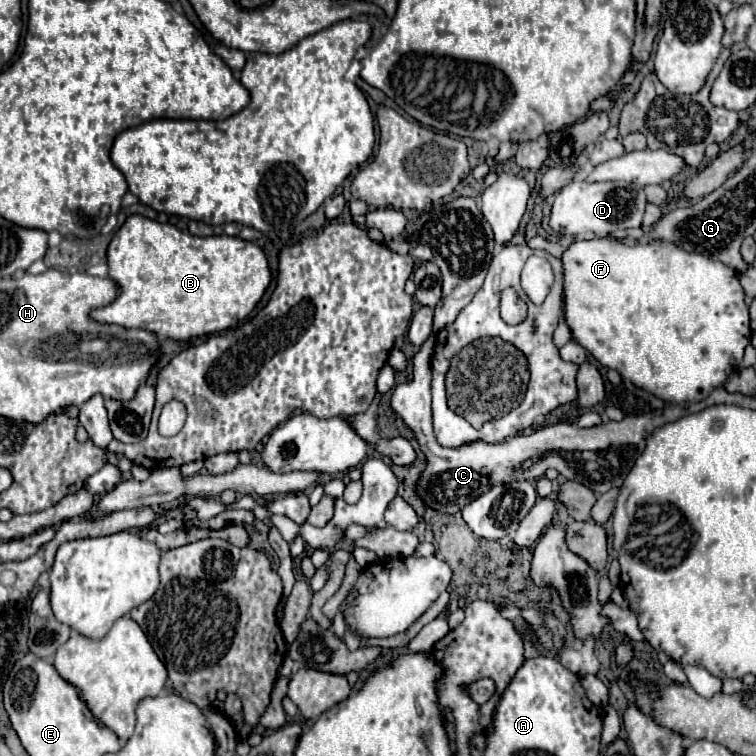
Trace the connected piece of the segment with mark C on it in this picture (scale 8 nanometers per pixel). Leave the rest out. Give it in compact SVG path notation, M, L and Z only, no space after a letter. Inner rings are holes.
M435 335L421 347L415 355L413 363L413 381L409 385L397 385L393 389L391 407L405 421L405 425L417 437L421 451L425 453L425 469L417 479L417 495L425 501L425 507L443 511L453 515L461 511L465 505L487 493L493 485L511 483L511 481L537 481L545 475L545 471L557 469L565 479L579 481L585 487L593 489L597 495L609 491L611 487L621 487L635 461L645 449L647 437L655 427L661 427L667 421L683 417L687 413L685 405L669 405L663 411L663 421L653 419L653 415L629 415L623 421L607 421L591 429L573 427L569 423L557 423L549 427L541 427L531 435L515 435L497 443L487 443L483 439L463 443L461 447L449 449L437 443L431 429L431 353L433 353Z

